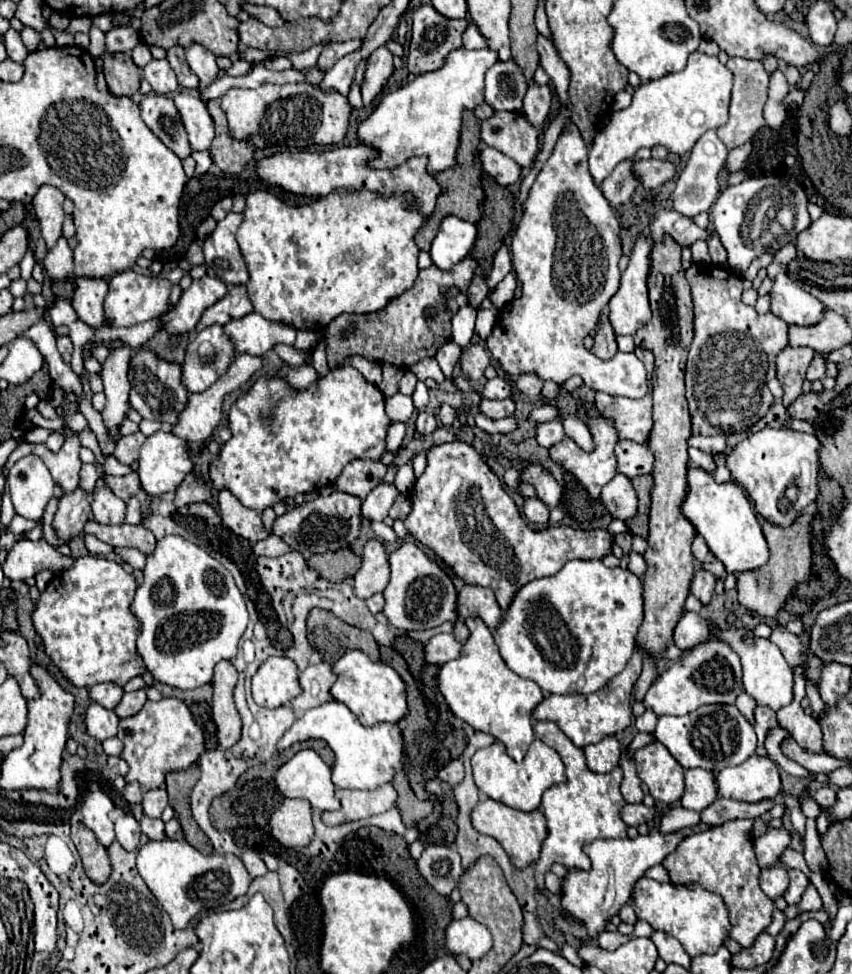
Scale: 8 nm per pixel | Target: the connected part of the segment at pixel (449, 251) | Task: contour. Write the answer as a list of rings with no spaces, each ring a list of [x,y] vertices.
[[[457,216],[443,218],[439,232],[433,240],[433,246],[429,250],[433,264],[439,270],[451,270],[453,264],[457,264],[461,258],[465,258],[475,242],[477,228],[471,222],[465,222]]]

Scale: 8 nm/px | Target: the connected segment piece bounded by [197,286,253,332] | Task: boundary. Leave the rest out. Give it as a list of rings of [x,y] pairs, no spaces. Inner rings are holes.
[[[233,286],[231,292],[221,298],[219,302],[215,302],[211,308],[207,308],[197,324],[197,332],[213,326],[213,324],[225,324],[229,320],[235,318],[243,318],[245,314],[249,314],[253,310],[249,298],[247,298],[247,290],[245,286]]]

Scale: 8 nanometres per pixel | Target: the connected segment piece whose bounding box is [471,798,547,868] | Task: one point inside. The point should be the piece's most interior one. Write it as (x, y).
(520, 833)

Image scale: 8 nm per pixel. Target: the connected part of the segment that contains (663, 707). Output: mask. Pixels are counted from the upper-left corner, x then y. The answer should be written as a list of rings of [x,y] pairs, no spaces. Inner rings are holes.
[[[713,640],[685,652],[665,672],[661,672],[647,690],[643,704],[657,716],[663,714],[685,716],[703,704],[735,704],[741,692],[743,692],[741,660],[727,642]]]

